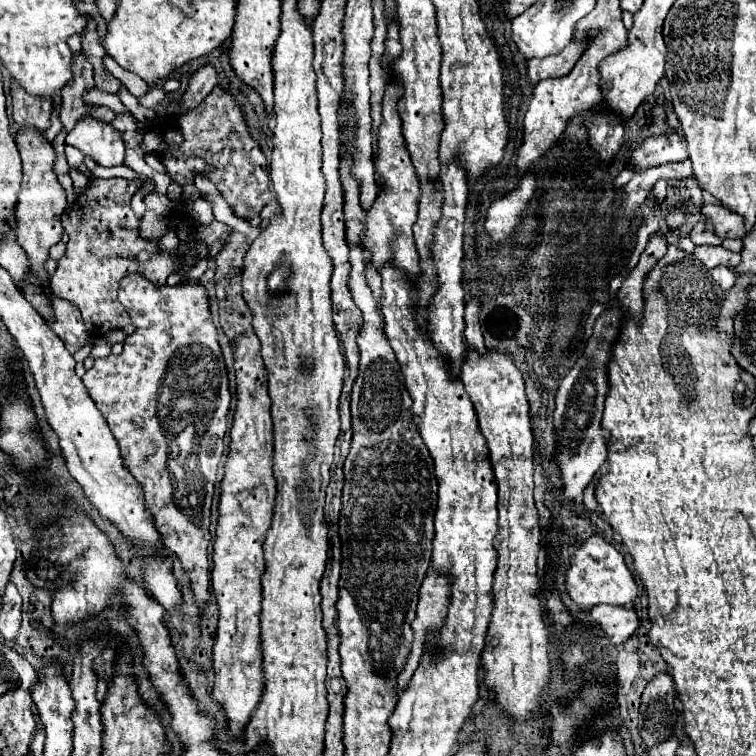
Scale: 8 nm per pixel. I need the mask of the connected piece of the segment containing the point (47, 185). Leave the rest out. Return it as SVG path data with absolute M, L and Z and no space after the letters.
M24 125L18 129L16 133L16 145L20 151L20 159L22 159L22 169L24 169L24 179L22 179L22 187L18 193L18 203L16 203L16 235L18 235L18 243L26 249L26 255L36 271L34 279L30 279L30 283L22 285L24 297L32 303L34 309L40 311L42 317L52 317L52 309L48 299L42 293L42 283L48 283L50 275L44 269L44 261L48 259L48 249L58 243L62 239L62 225L60 225L60 215L66 209L68 201L66 201L66 191L62 189L62 185L56 179L54 173L54 163L56 163L56 149L54 145L46 139L44 131L32 127L32 125Z

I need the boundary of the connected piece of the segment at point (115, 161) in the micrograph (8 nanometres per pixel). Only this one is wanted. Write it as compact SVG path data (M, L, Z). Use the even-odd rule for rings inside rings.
M84 115L74 131L66 135L66 143L78 147L84 155L92 157L98 165L112 167L122 165L126 143L122 139L122 131L114 129L112 123L100 121L92 115Z

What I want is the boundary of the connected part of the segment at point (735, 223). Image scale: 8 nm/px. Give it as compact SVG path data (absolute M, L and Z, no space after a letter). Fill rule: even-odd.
M704 203L700 205L700 213L704 215L706 221L712 223L714 227L714 233L720 237L720 239L742 239L742 217L740 215L734 215L730 211L726 211L722 205L710 205L710 203Z

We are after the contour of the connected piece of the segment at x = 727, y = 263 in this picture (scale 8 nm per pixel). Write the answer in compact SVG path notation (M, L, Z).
M696 247L694 257L702 261L708 269L714 269L718 265L734 269L740 263L740 253L726 251L724 247Z

